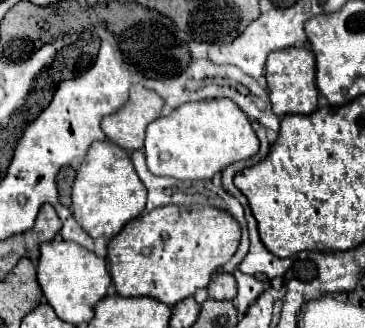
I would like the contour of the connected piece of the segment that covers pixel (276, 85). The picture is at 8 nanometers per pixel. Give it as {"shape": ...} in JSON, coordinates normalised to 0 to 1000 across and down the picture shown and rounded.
{"shape":[[[784,146],[745,159],[729,189],[729,244],[745,335],[762,360],[778,348],[855,348],[871,323],[866,177],[844,146]]]}

